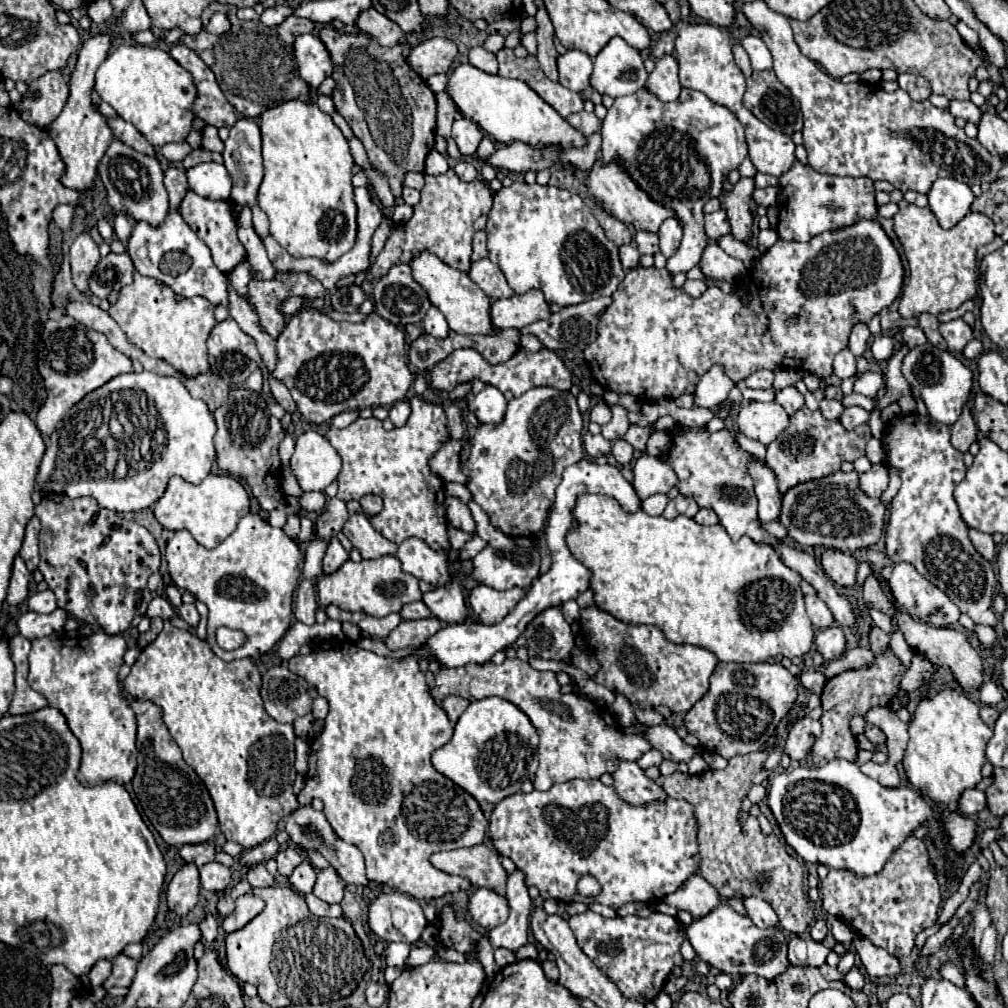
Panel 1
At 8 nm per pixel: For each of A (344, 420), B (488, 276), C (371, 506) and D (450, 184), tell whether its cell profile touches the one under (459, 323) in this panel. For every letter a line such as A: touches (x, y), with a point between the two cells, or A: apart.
A: apart
B: touches (478, 286)
C: apart
D: touches (439, 259)

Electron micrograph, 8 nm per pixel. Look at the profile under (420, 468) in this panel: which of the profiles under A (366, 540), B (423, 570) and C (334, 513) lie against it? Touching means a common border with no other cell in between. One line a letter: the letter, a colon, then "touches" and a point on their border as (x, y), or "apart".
A: touches (381, 533)
B: touches (425, 543)
C: touches (341, 499)

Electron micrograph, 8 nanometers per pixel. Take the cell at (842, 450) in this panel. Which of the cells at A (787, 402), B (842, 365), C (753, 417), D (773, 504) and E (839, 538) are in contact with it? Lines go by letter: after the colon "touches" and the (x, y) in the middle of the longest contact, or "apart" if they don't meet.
A: touches (797, 410)
B: apart
C: touches (782, 433)
D: touches (775, 479)
E: touches (809, 481)

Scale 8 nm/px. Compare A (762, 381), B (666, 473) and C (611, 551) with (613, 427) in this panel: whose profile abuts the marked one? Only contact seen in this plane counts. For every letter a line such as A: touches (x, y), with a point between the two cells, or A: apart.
A: apart
B: apart
C: apart

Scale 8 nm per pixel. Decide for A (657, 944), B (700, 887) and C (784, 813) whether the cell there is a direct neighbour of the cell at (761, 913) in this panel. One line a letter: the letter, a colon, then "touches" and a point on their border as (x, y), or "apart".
A: apart
B: apart
C: apart

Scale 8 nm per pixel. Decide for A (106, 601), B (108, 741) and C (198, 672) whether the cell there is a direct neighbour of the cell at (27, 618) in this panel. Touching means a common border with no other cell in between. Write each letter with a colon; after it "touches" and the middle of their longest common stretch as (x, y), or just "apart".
A: touches (63, 609)
B: touches (41, 637)
C: apart

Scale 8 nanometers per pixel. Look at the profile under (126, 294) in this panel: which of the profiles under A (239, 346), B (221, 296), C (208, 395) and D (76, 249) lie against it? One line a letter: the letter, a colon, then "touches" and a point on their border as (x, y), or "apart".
A: touches (206, 347)
B: touches (156, 280)
C: touches (197, 374)
D: apart

